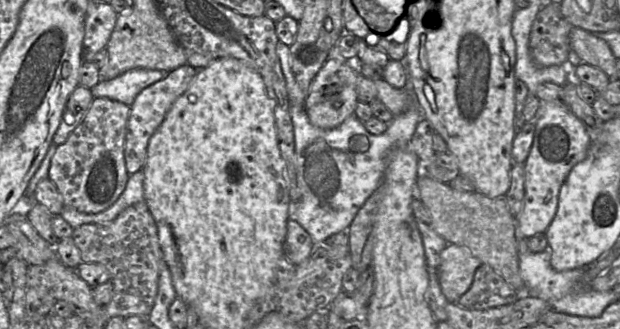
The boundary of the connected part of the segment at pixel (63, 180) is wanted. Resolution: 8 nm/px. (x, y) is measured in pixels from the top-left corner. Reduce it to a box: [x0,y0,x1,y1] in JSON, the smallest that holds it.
[48,97,130,214]

